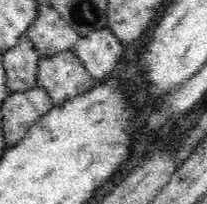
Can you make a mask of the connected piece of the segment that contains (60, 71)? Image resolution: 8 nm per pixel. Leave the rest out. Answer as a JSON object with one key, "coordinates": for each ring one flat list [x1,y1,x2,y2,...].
{"coordinates":[[73,50,39,58,37,82,47,91,54,106,61,106,87,92,95,79,87,72]]}

